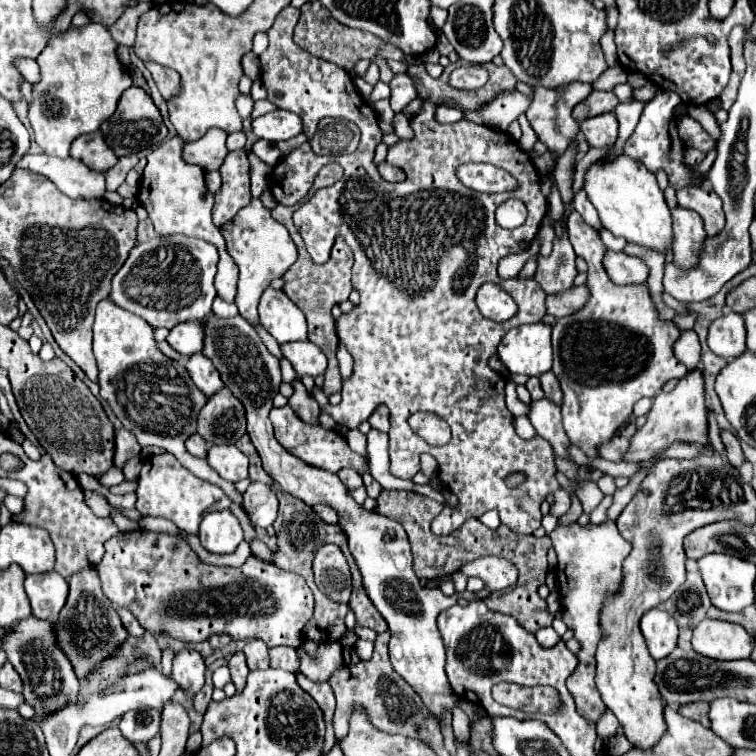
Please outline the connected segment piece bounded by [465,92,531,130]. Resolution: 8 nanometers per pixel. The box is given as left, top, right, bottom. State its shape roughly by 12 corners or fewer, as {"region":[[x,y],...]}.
{"region":[[503,92],[465,120],[507,130],[527,110],[521,92]]}

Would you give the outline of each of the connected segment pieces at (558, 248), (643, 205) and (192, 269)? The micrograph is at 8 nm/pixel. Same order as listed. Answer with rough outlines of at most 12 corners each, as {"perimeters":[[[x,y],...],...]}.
{"perimeters":[[[555,236],[549,258],[539,256],[535,280],[547,294],[573,286],[575,252],[567,236]],[[621,154],[585,192],[617,238],[667,254],[671,214],[655,174]],[[151,220],[109,298],[153,328],[211,312],[213,244]]]}

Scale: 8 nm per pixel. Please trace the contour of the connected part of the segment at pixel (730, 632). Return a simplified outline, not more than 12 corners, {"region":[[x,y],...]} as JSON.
{"region":[[705,618],[693,630],[707,658],[751,656],[755,638],[741,624]]}

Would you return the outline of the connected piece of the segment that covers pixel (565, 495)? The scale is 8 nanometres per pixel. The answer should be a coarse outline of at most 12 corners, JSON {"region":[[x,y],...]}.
{"region":[[563,488],[555,494],[551,514],[561,516],[569,510],[571,498]]}

